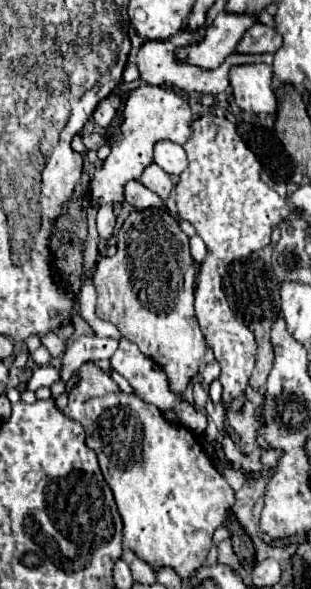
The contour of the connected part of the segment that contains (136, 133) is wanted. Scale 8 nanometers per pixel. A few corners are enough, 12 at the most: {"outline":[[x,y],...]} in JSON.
{"outline":[[159,85],[131,91],[91,203],[123,203],[157,141],[191,137],[189,103]]}

